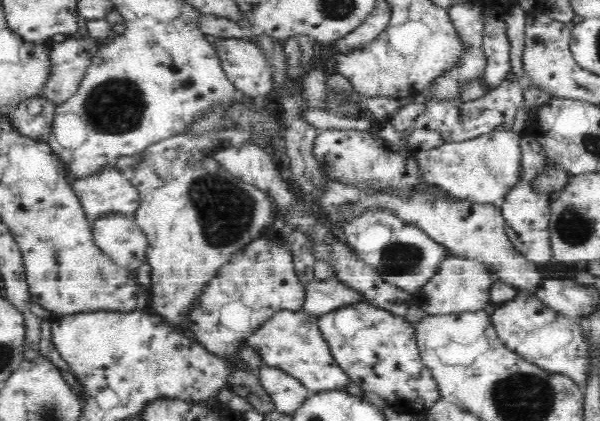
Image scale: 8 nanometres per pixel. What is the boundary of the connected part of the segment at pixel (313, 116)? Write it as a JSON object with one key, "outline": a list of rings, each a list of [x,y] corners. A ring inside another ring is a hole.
{"outline":[[[316,106],[307,110],[304,113],[304,118],[308,119],[309,123],[319,131],[332,129],[365,131],[365,129],[371,128],[372,122],[376,122],[369,111],[360,118],[347,118],[347,116],[340,117],[335,111],[323,109],[323,107],[317,108]]]}

